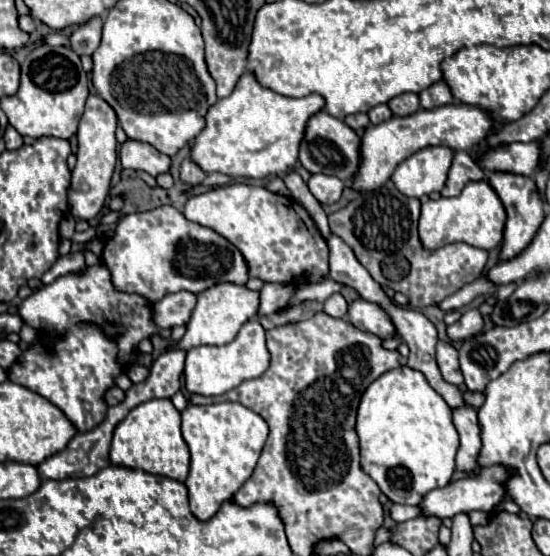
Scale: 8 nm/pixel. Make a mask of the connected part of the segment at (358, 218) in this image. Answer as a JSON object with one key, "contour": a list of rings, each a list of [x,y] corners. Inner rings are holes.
{"contour":[[[381,188],[371,194],[359,194],[355,206],[349,204],[329,214],[329,226],[357,256],[357,260],[369,270],[369,274],[381,284],[391,286],[409,298],[411,308],[433,306],[443,298],[455,294],[465,284],[479,278],[487,262],[487,252],[465,242],[447,244],[445,248],[425,250],[417,234],[419,222],[419,198],[409,198],[397,188]],[[355,214],[355,224],[353,224]]]}

